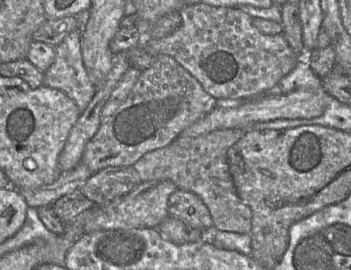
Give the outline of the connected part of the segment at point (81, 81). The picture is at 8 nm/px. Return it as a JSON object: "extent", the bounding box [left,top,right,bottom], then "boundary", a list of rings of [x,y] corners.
{"extent":[44,28,97,113],"boundary":[[[82,28],[68,34],[55,47],[55,60],[44,73],[44,85],[63,91],[83,113],[97,88],[83,64],[81,35]]]}

